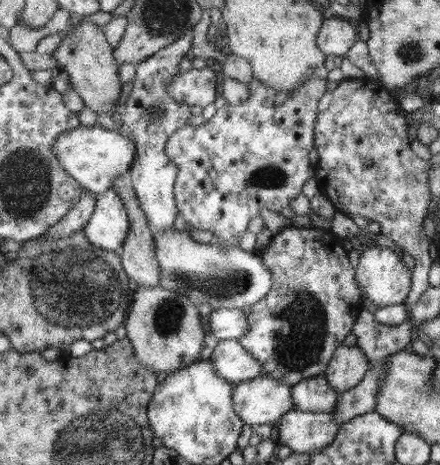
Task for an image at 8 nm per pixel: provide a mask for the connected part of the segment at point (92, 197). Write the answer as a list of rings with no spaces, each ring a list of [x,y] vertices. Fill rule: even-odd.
[[[84,191],[66,216],[63,216],[58,224],[54,224],[46,230],[45,236],[48,239],[58,239],[71,236],[71,234],[84,229],[94,212],[96,200],[96,194]]]

